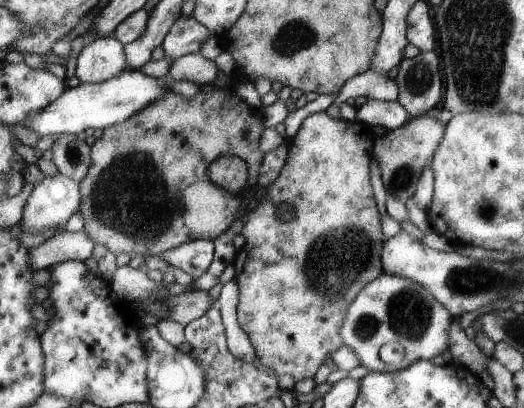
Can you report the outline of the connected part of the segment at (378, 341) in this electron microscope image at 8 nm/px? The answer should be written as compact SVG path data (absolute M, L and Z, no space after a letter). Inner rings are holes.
M381 273L352 302L339 332L344 345L356 352L360 365L369 372L396 372L417 361L431 361L449 350L453 321L451 312L436 302L420 284L402 276ZM388 342L396 342L404 348L404 358L398 364L386 364L380 359L380 348Z

